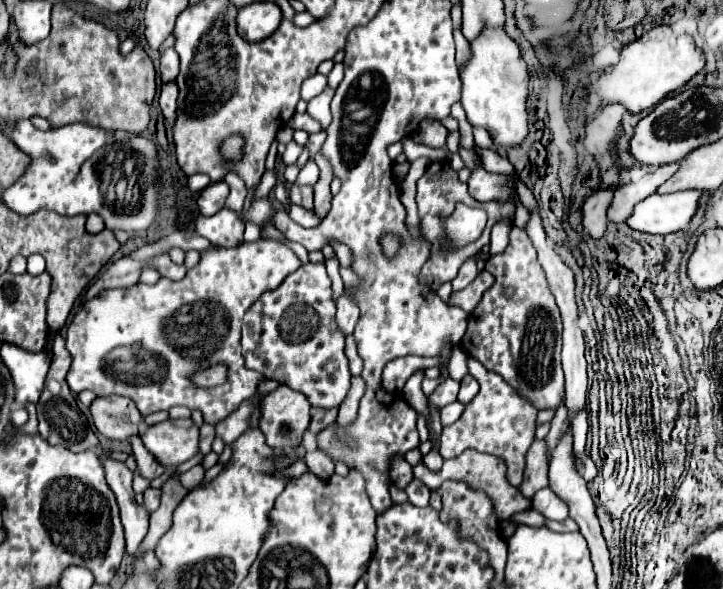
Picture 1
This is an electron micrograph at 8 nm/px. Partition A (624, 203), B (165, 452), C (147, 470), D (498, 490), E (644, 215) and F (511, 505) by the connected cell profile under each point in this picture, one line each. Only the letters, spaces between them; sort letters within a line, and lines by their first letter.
A
B
C
D F
E

